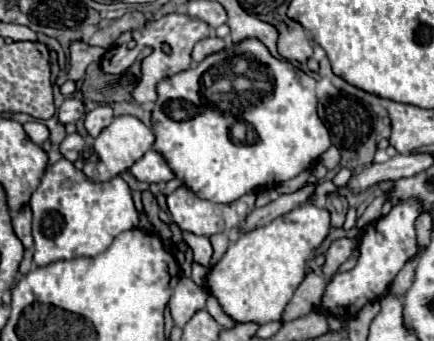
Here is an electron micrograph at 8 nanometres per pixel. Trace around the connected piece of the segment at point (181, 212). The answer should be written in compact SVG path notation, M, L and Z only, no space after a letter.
M179 186L175 192L171 192L167 196L167 206L169 206L169 212L171 212L171 218L173 222L185 230L185 232L191 232L191 234L201 234L201 236L213 236L217 232L227 232L231 230L233 226L237 226L241 220L247 218L247 214L253 210L255 206L255 194L247 194L247 196L241 196L239 200L231 202L231 204L217 204L217 202L211 202L211 200L205 200L205 198L199 198L191 188L187 186Z

